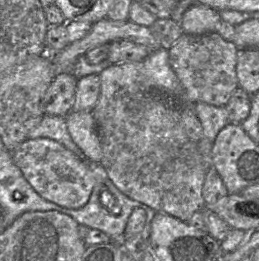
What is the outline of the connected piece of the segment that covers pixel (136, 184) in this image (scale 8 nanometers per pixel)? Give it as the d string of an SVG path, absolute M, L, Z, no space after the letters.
M143 61L110 65L99 74L99 77L101 82L100 95L94 109L91 112L96 123L102 148L102 159L100 163L106 170L110 180L129 198L148 205L156 212L166 213L184 222L188 222L195 212L205 209L203 184L207 172L212 166L213 142L210 141L204 134L201 122L194 112L194 104L177 105L172 98L169 98L167 95L159 92L152 84L149 84L149 79L144 76Z

